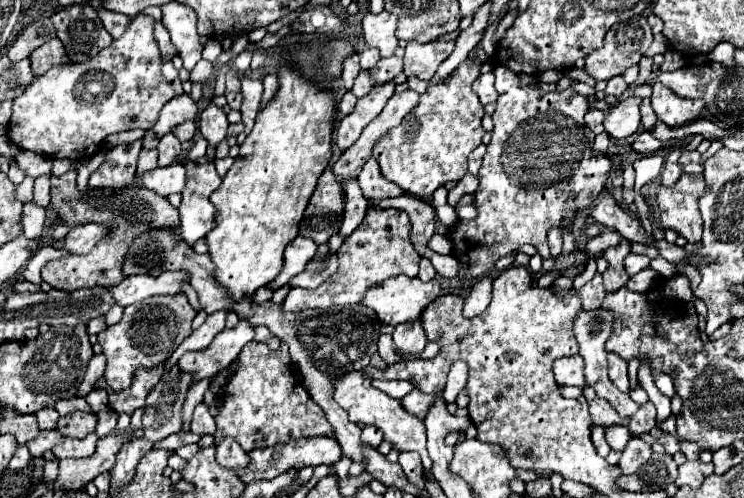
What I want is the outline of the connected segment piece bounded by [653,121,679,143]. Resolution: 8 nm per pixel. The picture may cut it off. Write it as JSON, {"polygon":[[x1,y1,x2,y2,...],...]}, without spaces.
{"polygon":[[661,121,657,123,657,127,653,129,653,135,661,141,661,143,667,143,667,141,671,141,671,139,679,139,679,135,677,135,677,131,675,129,669,129,667,125,663,125]]}

